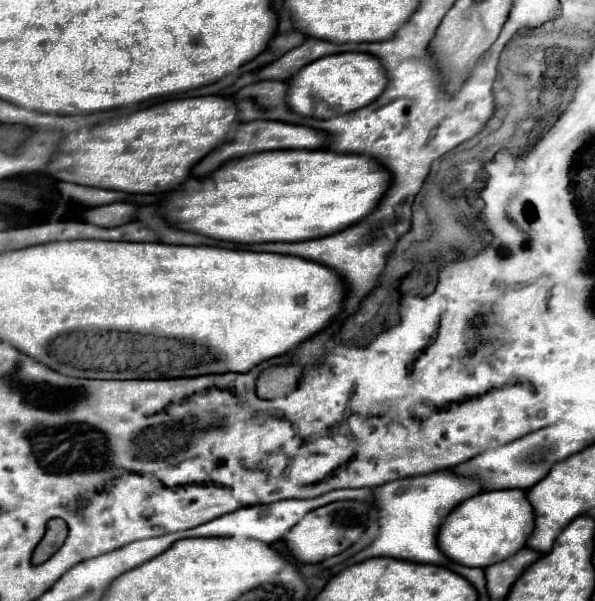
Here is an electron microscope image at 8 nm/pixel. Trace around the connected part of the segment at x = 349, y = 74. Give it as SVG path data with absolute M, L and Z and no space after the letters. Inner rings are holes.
M336 53L316 59L304 65L288 79L286 105L290 111L302 117L330 119L334 115L344 115L366 107L386 89L386 75L380 61L368 53Z

